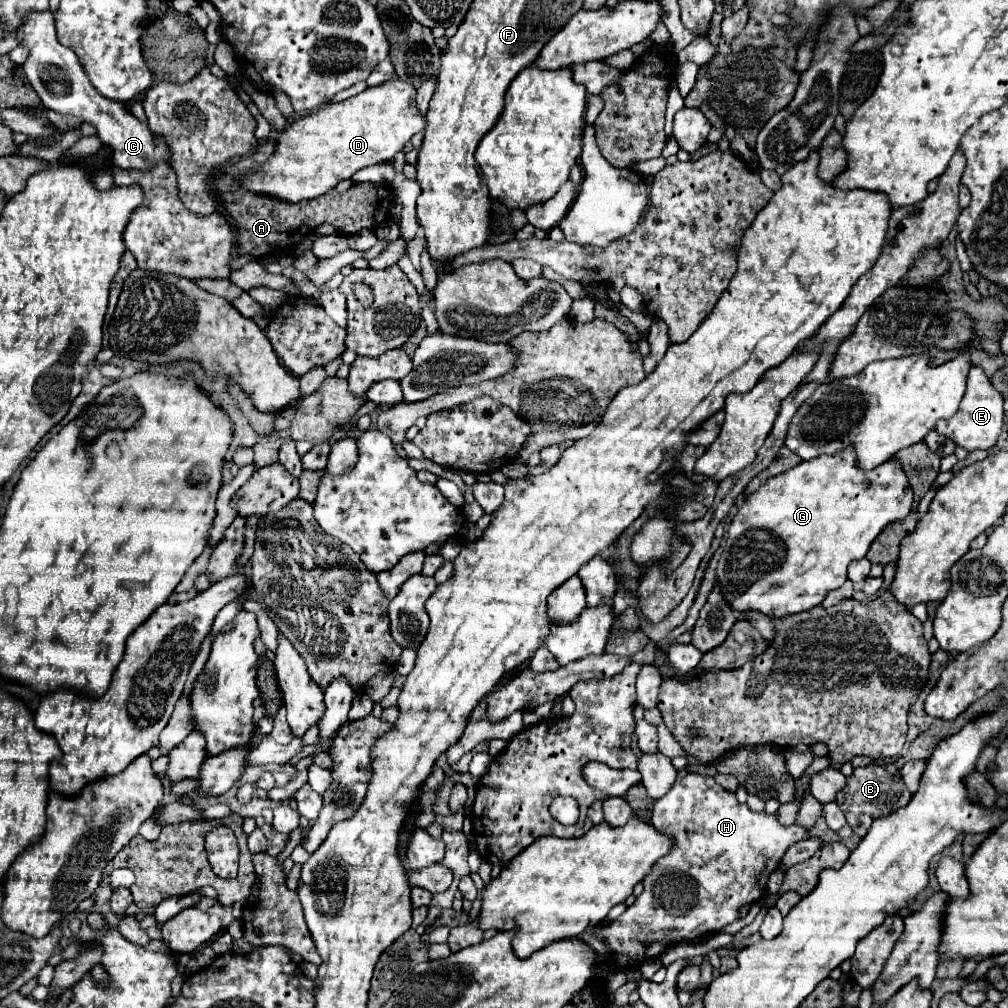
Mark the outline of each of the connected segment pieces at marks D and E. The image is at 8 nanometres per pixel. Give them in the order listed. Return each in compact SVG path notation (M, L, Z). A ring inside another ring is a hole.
M394 76L384 84L366 88L364 92L352 98L328 104L318 112L294 120L284 132L278 134L274 156L258 172L246 174L242 186L250 192L264 192L266 196L278 196L286 202L302 202L326 194L340 180L352 178L352 174L358 172L360 168L392 160L416 132L424 132L426 128L426 120L420 114L414 100L414 92L416 88L410 82L404 82L398 76Z
M972 366L970 374L968 374L968 386L966 386L966 394L960 402L960 410L956 412L956 416L952 416L950 420L940 420L936 424L936 432L950 438L956 446L972 452L972 450L990 450L1004 426L1004 398L1000 392L996 392L988 380L988 376L984 374L982 368Z

